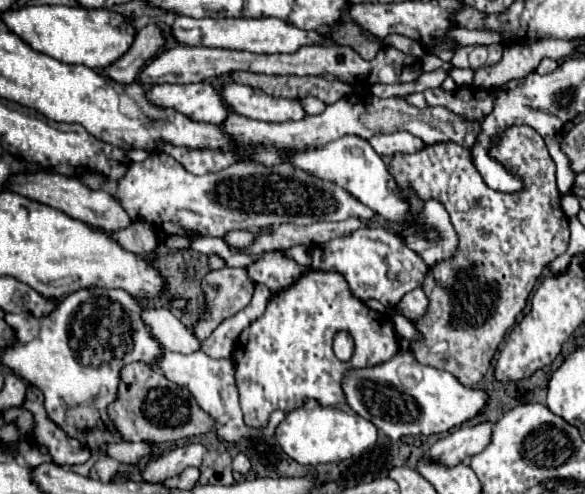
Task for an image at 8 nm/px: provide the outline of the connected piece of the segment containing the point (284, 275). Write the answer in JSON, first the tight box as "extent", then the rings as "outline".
{"extent":[246,250,310,292],"outline":[[[282,250],[264,252],[260,260],[246,266],[248,276],[252,282],[266,284],[272,292],[282,292],[290,288],[310,266],[302,266],[286,256]]]}

